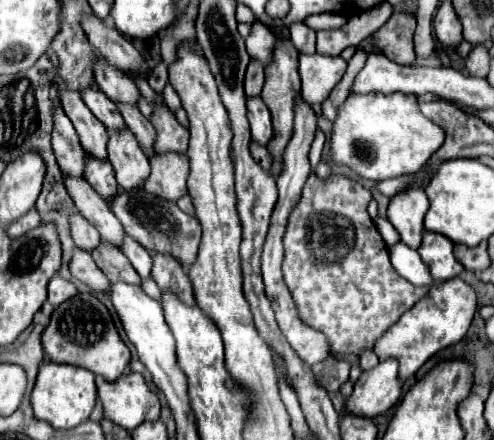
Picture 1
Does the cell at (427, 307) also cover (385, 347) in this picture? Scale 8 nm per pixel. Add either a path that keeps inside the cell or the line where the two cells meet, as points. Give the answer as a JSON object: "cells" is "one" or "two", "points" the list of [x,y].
{"cells":"one","points":[[392,342]]}

